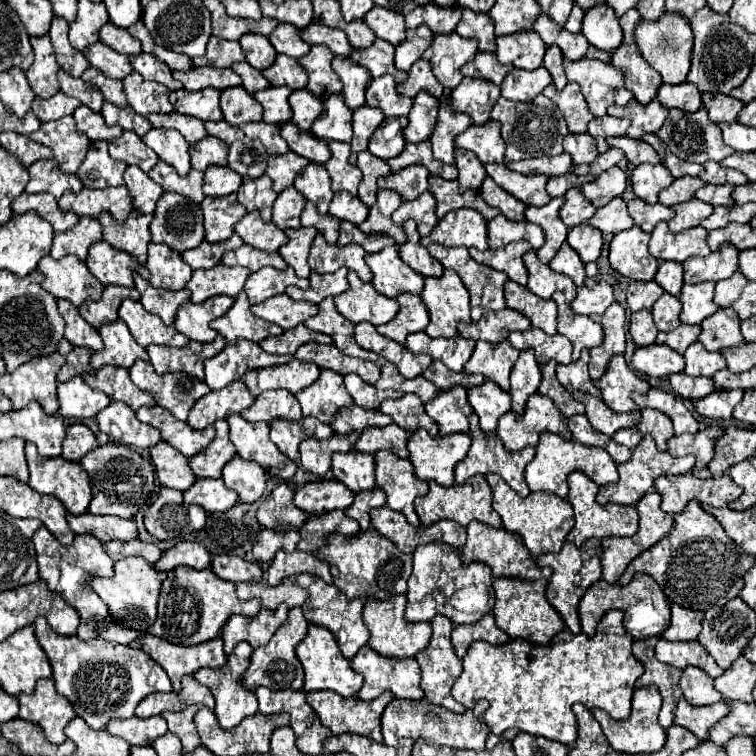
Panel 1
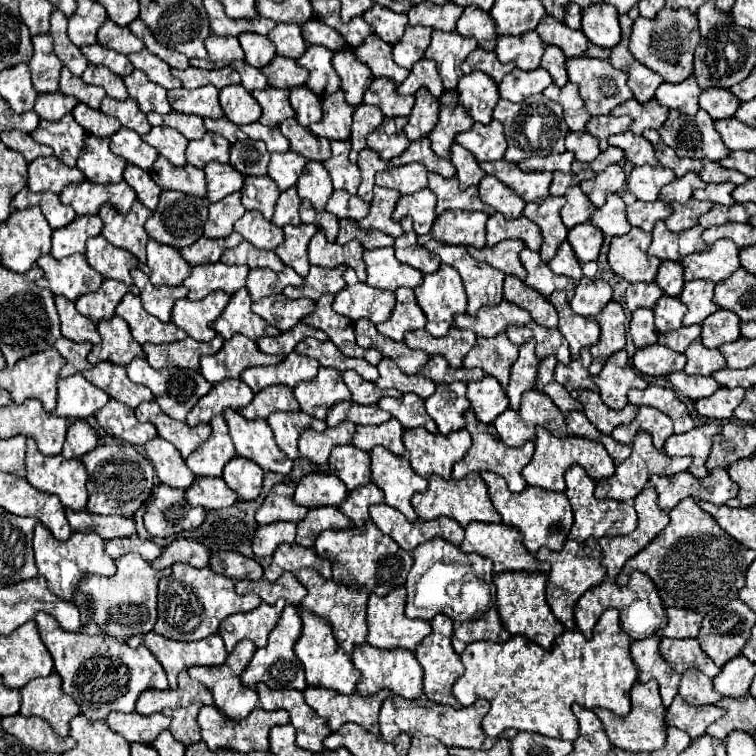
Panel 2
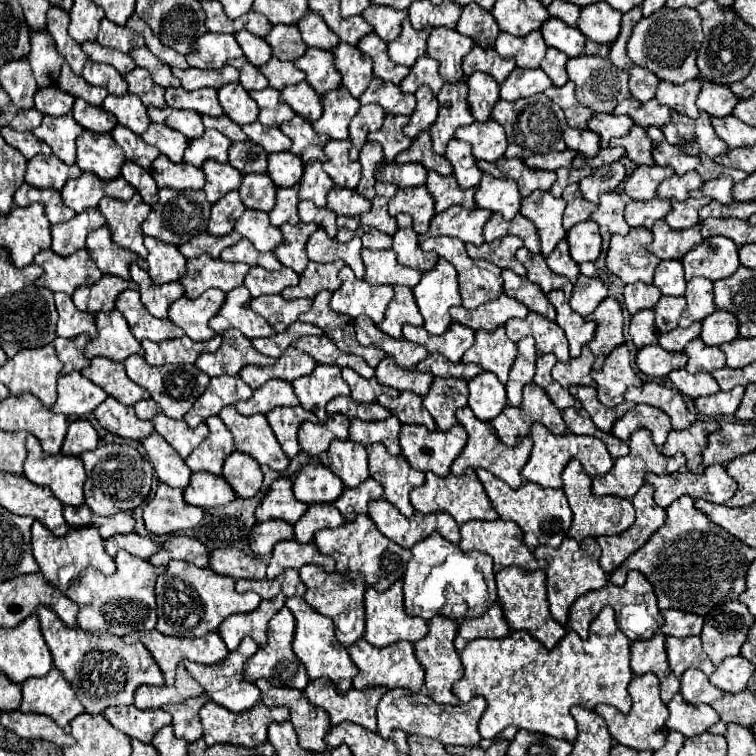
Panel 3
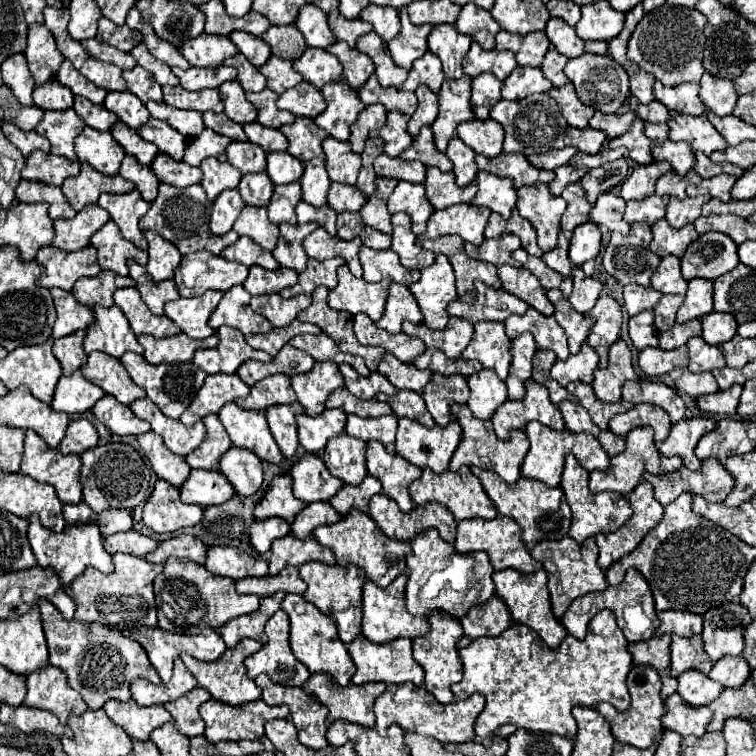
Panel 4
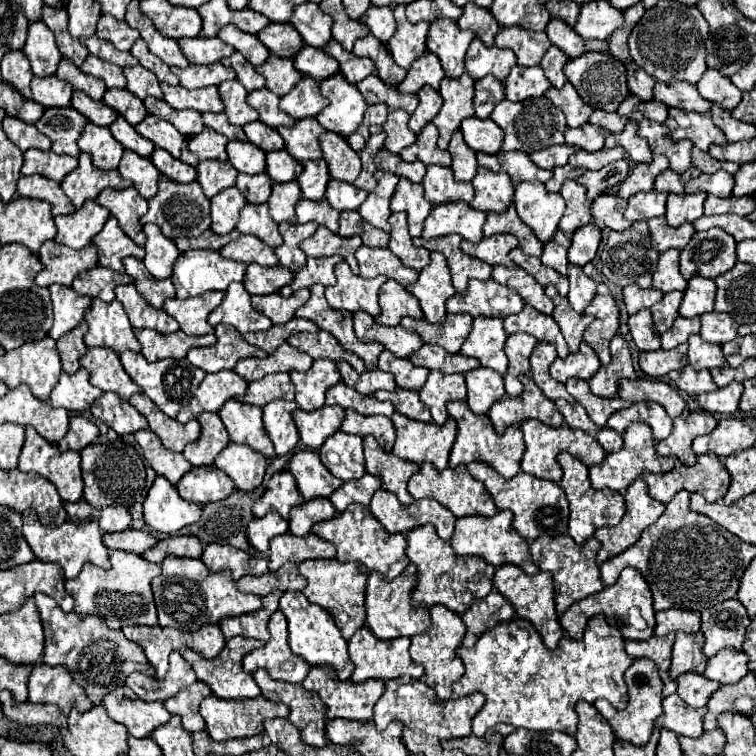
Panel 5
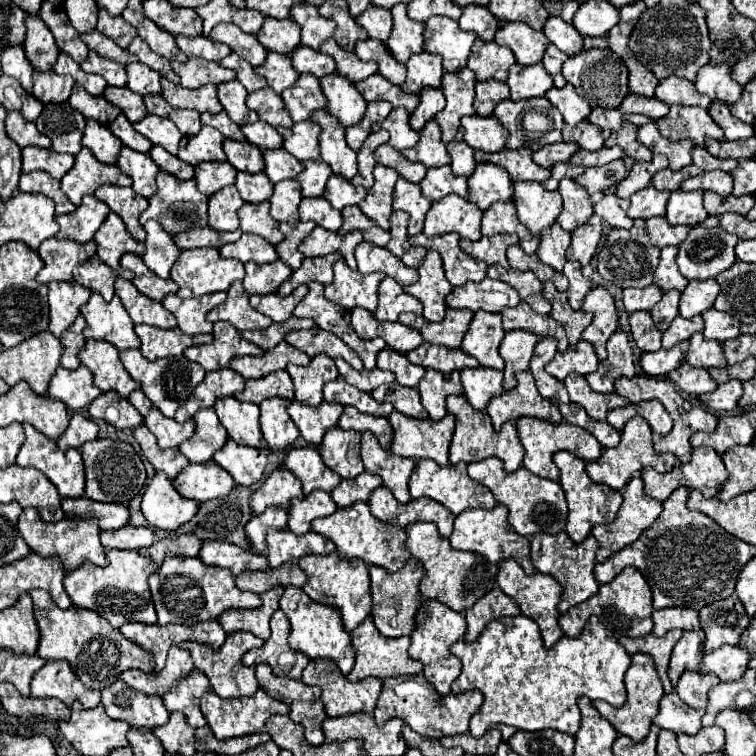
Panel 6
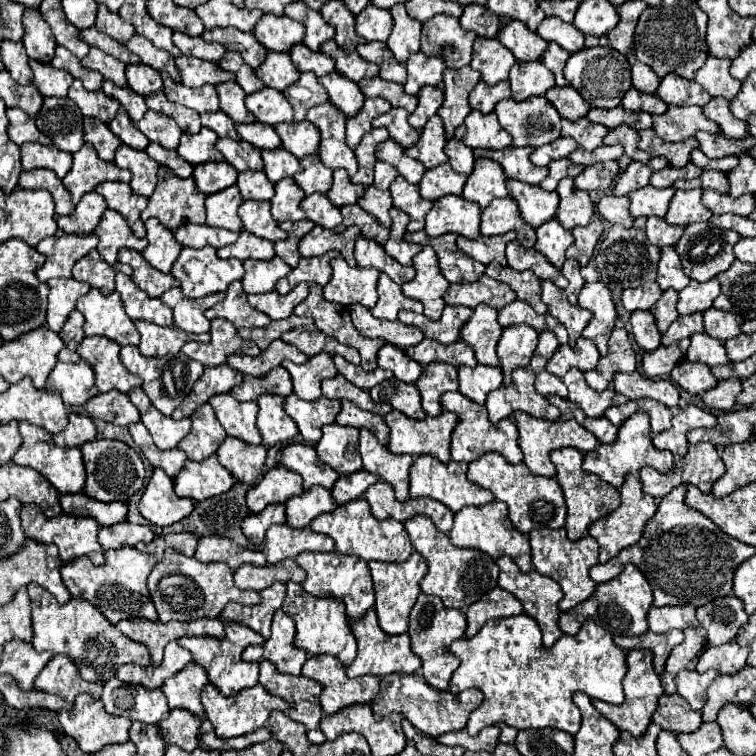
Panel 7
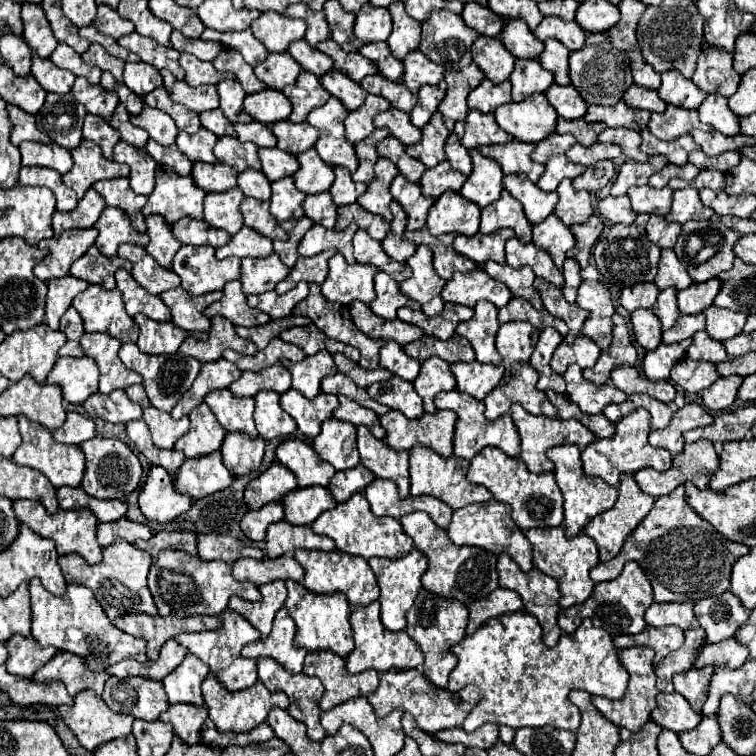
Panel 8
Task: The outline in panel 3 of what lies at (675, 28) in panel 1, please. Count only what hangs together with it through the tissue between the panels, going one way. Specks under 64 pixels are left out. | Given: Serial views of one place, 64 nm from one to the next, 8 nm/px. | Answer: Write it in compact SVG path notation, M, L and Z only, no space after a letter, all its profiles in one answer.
M660 8L660 12L654 12L654 16L642 18L636 22L632 36L628 40L628 56L642 68L654 72L660 80L682 84L686 80L698 78L696 68L696 52L702 44L702 24L700 14L692 8Z

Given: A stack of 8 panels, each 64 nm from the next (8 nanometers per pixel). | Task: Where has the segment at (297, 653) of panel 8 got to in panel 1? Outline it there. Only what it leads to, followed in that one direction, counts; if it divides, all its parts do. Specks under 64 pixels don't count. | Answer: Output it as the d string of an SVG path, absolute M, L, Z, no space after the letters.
M292 608L288 612L288 624L276 632L268 646L254 650L250 658L250 666L244 674L244 688L256 690L258 686L268 686L272 690L302 690L304 672L302 664L296 658L296 644L300 644L308 634L308 622L302 616L302 608Z

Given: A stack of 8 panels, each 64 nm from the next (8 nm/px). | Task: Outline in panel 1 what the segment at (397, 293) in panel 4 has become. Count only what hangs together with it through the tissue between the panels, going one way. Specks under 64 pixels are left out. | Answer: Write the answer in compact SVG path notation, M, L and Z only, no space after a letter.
M400 294L396 300L400 304L400 312L396 314L394 320L390 320L384 326L378 326L376 330L382 336L386 336L386 338L390 338L398 344L406 344L408 334L420 332L428 326L430 314L428 314L428 308L426 308L426 304L422 302L420 296Z

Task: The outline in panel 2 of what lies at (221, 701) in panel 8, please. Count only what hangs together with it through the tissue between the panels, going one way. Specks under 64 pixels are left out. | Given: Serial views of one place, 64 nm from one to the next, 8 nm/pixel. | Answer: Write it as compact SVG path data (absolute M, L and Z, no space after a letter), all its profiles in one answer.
M202 706L198 712L198 724L202 730L202 740L206 742L206 746L210 750L232 750L232 752L256 752L256 750L270 750L268 744L268 734L274 726L280 724L290 724L290 716L284 710L276 710L276 712L264 712L262 708L256 708L254 712L250 712L250 716L242 722L230 722L226 724L224 716L220 716L220 712L214 706Z

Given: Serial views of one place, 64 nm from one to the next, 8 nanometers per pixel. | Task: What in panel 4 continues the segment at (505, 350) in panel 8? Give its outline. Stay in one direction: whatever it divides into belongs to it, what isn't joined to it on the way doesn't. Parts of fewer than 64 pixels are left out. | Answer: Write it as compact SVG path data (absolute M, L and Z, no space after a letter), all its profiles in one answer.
M522 334L516 340L512 340L512 364L506 380L510 400L524 398L524 380L530 380L532 376L534 354L536 354L536 342L530 334Z

